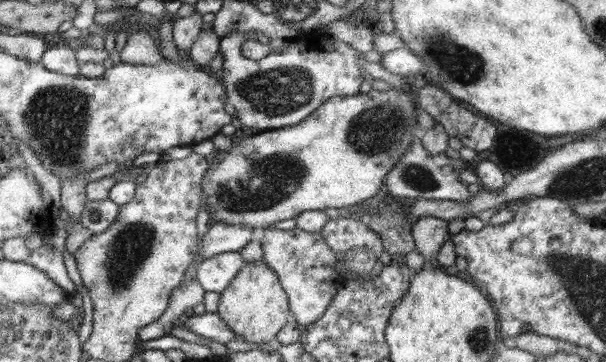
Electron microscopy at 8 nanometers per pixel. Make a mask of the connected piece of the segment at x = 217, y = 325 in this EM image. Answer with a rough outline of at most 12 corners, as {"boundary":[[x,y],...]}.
{"boundary":[[217,313],[190,314],[181,325],[224,345],[238,335]]}

